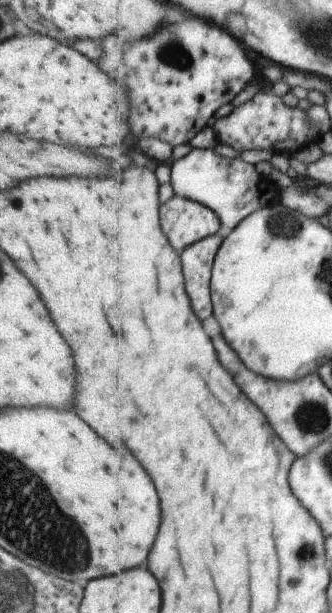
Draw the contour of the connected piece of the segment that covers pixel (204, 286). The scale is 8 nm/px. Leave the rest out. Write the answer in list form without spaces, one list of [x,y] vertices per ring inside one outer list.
[[[221,234],[211,235],[181,252],[187,272],[187,288],[195,310],[203,320],[213,316],[213,264],[216,264],[221,242],[225,240]]]

